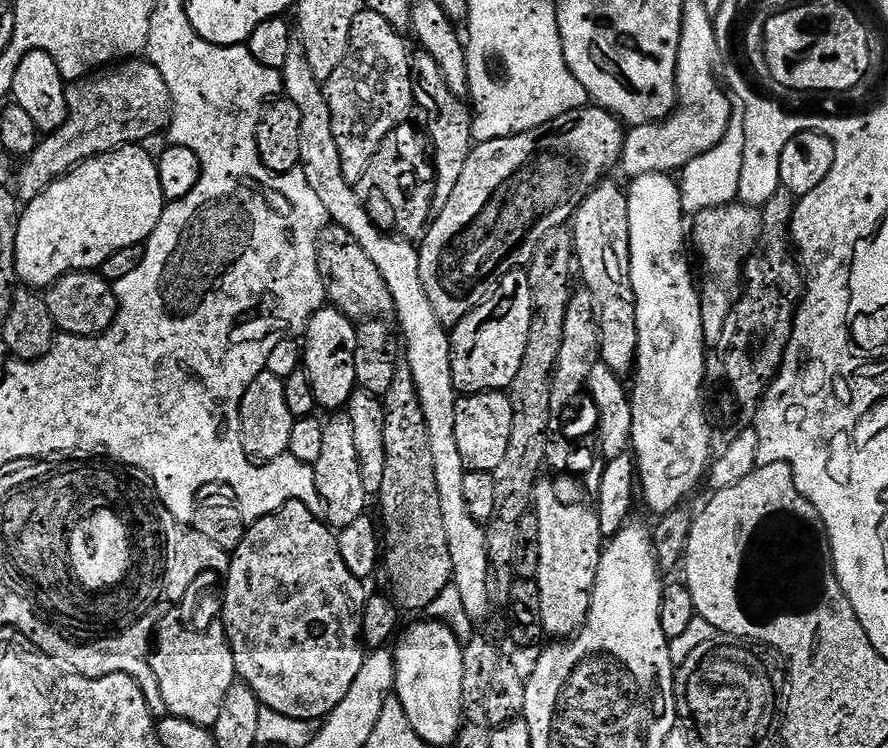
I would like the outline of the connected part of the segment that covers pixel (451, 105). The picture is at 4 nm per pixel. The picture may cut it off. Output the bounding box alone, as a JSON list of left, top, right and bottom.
[411,50,472,213]

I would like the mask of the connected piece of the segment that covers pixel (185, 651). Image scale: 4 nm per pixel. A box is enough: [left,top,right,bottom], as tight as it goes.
[148,623,238,729]

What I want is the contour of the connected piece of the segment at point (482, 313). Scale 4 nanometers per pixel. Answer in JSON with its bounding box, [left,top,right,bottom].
[450,270,534,393]

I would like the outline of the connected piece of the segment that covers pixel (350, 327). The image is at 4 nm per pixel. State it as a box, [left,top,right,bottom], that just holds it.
[302,306,358,410]

